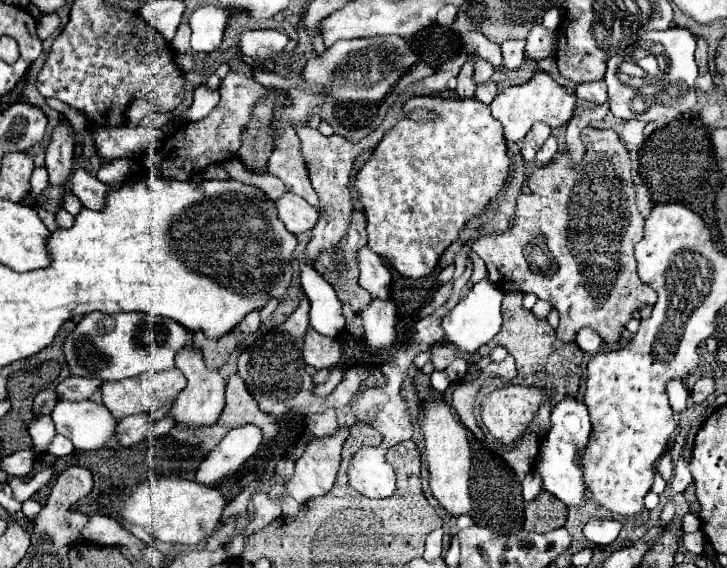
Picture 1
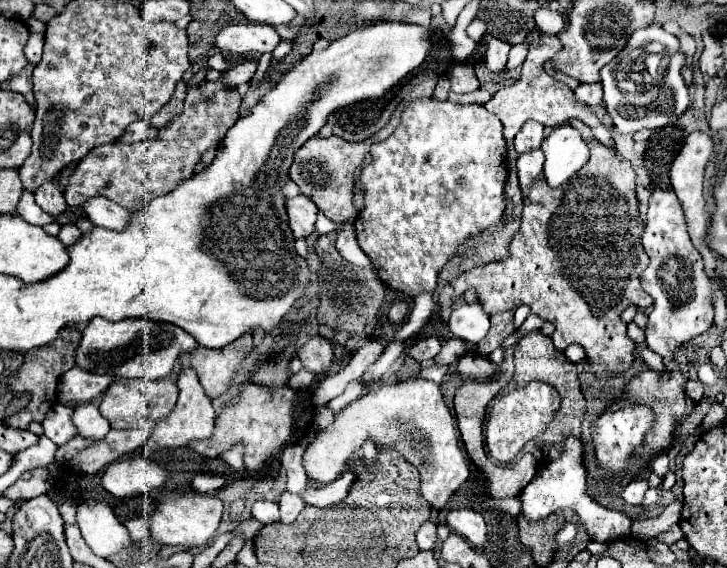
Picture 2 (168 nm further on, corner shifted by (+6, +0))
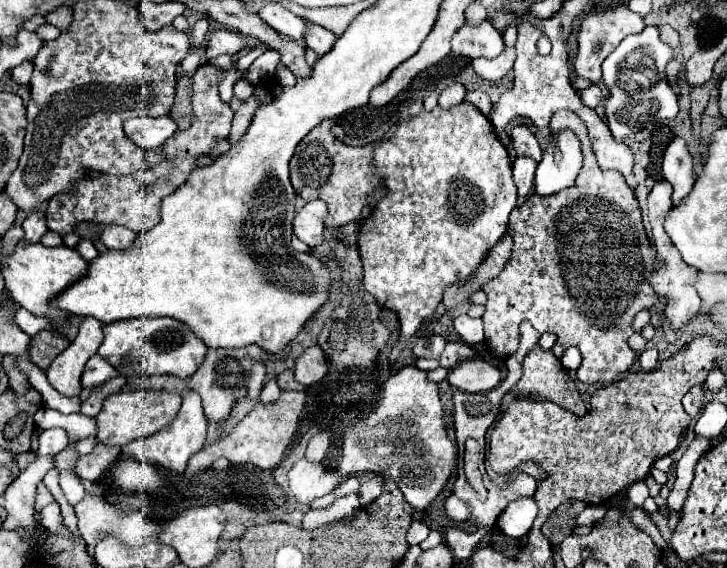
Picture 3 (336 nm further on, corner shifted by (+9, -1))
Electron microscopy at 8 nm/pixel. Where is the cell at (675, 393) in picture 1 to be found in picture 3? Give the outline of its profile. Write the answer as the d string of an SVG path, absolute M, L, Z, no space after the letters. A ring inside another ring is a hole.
M645 349L641 355L639 355L639 363L645 371L653 371L655 365L657 365L657 349Z

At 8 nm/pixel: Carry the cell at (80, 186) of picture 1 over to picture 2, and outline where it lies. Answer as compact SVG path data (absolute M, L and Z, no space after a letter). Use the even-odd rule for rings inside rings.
M96 196L96 198L88 200L84 204L84 210L86 210L86 214L94 226L110 228L114 232L124 230L126 224L130 222L130 212L126 208L118 206L116 202L110 202L104 196Z

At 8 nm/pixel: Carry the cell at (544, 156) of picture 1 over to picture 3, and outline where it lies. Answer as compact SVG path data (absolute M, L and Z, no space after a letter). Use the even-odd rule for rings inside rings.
M519 157L513 163L513 179L519 191L519 197L527 197L533 191L533 177L535 177L537 163L529 157Z

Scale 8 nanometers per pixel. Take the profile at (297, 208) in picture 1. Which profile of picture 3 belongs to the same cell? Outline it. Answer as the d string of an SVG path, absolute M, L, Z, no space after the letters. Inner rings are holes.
M319 199L307 201L293 217L293 233L309 247L323 243L323 217L327 215L327 205Z

